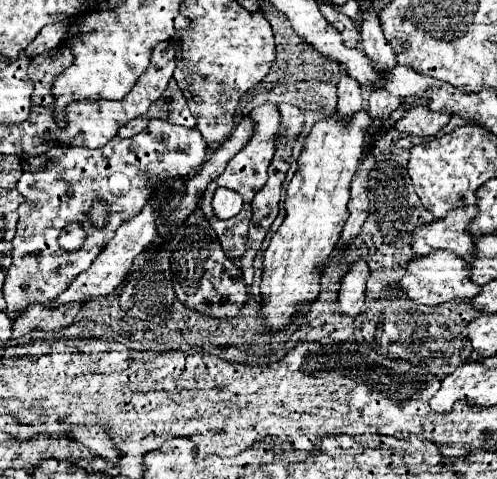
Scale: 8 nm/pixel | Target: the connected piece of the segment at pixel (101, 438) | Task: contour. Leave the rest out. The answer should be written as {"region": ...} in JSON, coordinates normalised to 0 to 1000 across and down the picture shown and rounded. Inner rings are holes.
{"region":[[[193,887],[193,891],[153,891],[149,896],[149,916],[173,933],[181,933],[193,950],[209,954],[213,962],[229,967],[241,958],[241,950],[233,946],[233,933],[225,929],[221,912],[213,908],[213,900]]]}

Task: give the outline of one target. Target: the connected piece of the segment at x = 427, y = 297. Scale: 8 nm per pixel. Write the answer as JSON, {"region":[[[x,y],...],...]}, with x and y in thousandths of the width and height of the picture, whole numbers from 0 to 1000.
{"region":[[[881,524],[881,528],[857,532],[857,537],[841,537],[837,545],[829,545],[821,553],[821,566],[809,582],[809,612],[849,637],[889,637],[889,633],[905,633],[913,624],[946,628],[950,620],[958,620],[958,612],[966,612],[966,599],[958,591],[950,591],[942,553],[946,549],[938,541],[922,537],[909,524]]]}

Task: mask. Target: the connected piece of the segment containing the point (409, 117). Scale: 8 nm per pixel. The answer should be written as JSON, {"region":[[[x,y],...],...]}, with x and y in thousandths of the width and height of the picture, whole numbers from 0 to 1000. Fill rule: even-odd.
{"region":[[[845,219],[845,223],[829,223],[809,248],[801,248],[793,257],[793,265],[809,278],[865,286],[865,282],[877,282],[901,253],[905,253],[905,240],[861,236],[861,228],[853,228],[853,219]]]}

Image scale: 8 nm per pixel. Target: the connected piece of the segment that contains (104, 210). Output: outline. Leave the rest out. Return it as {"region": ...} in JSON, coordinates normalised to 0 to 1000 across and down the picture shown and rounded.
{"region":[[[205,415],[189,420],[181,441],[177,441],[177,457],[185,461],[189,474],[209,474],[213,461],[217,461],[217,428],[213,428],[213,420],[205,420]]]}

